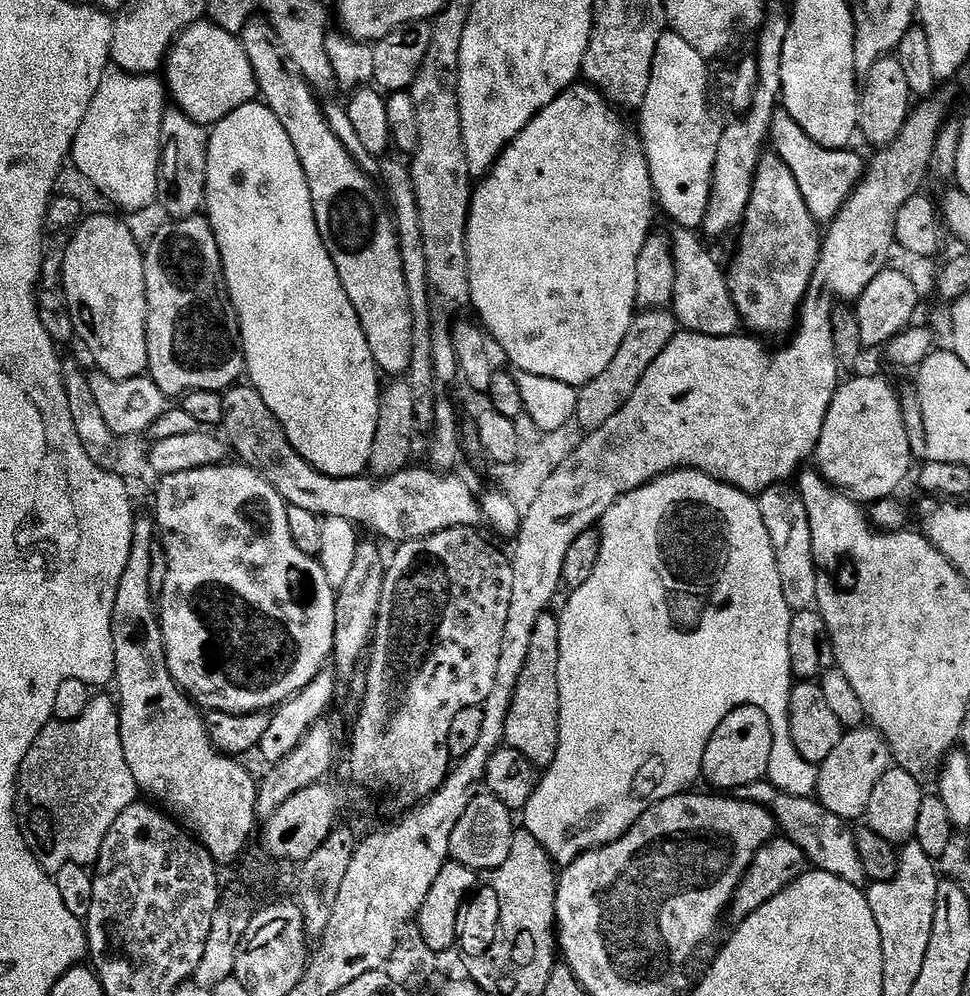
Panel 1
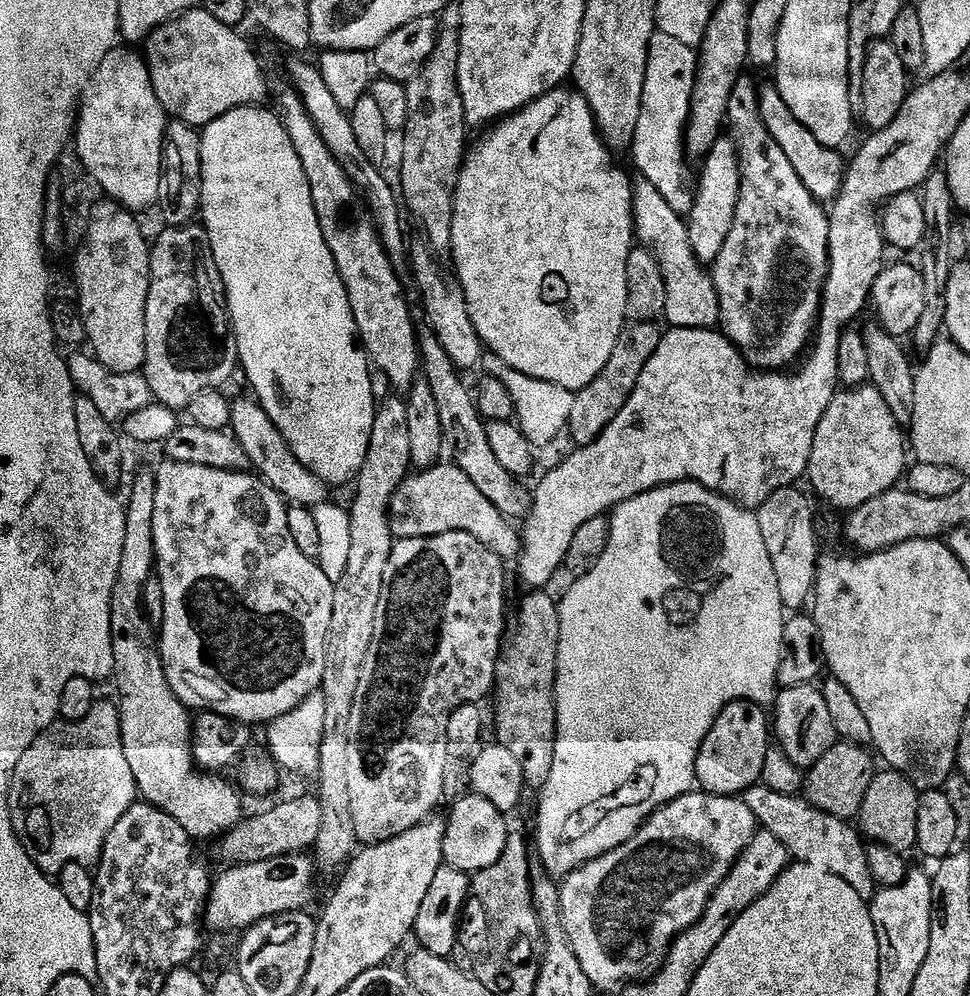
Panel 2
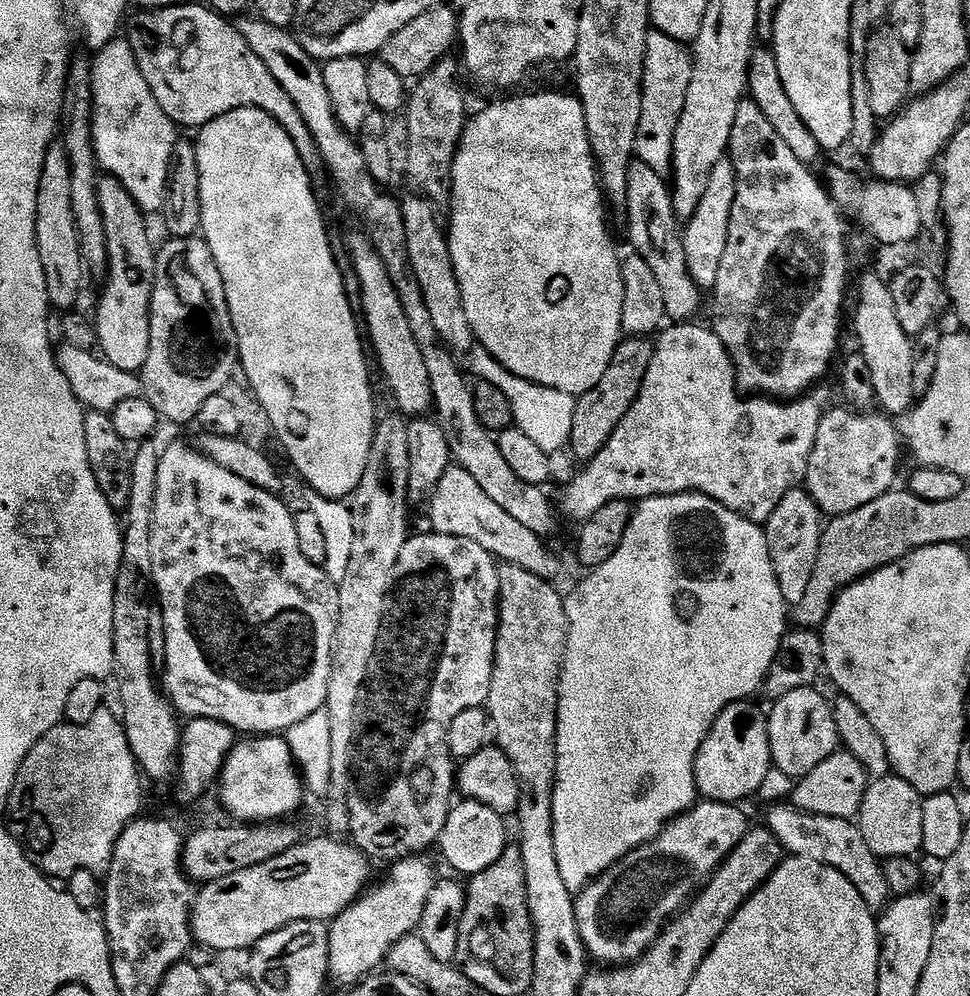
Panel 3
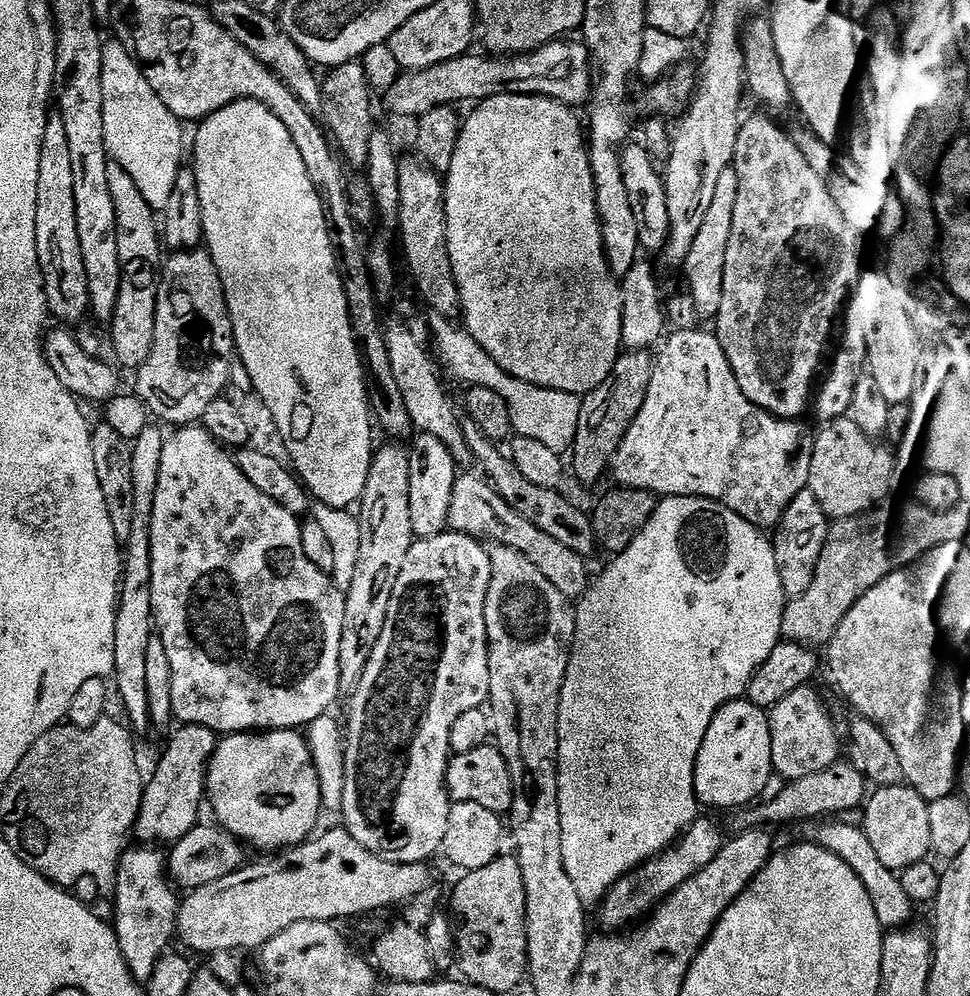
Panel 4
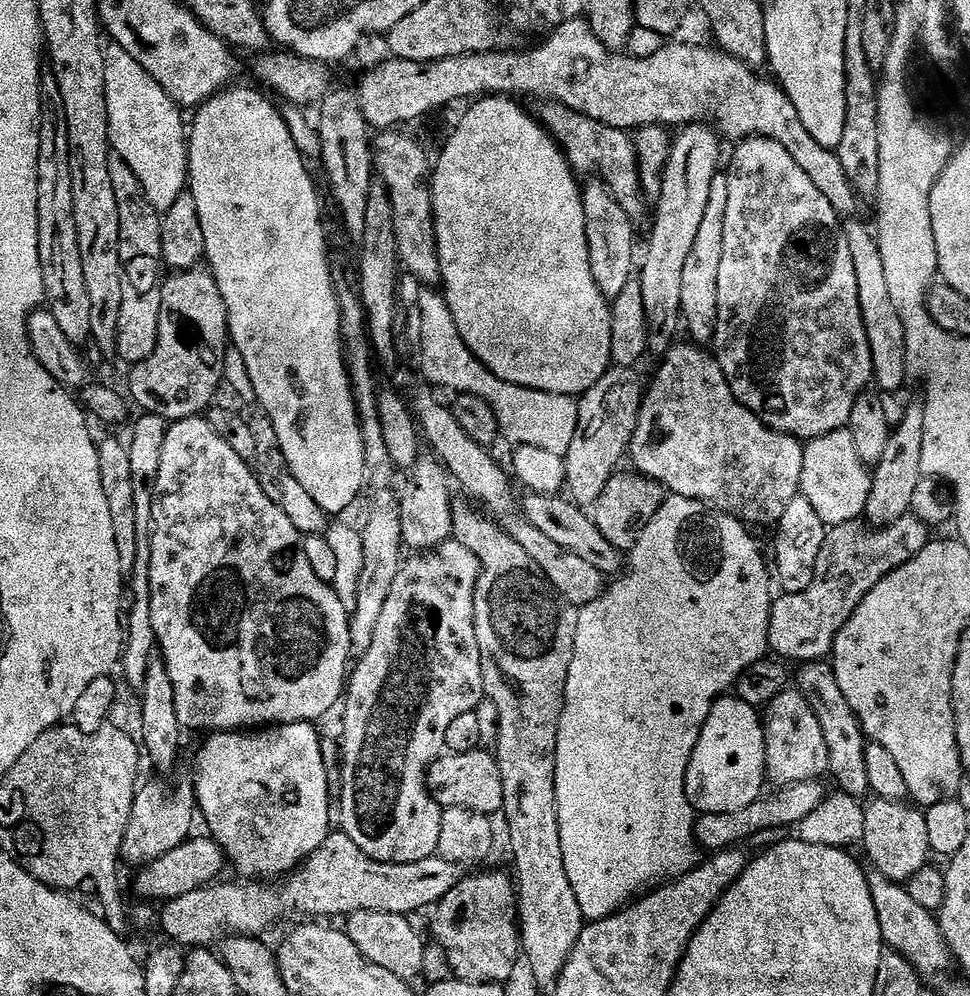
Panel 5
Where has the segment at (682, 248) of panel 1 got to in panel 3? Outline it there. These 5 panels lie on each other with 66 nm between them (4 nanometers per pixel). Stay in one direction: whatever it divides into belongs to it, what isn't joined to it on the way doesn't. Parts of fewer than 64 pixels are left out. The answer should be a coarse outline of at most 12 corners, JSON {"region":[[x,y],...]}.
{"region":[[628,171],[631,251],[646,260],[672,322],[692,322],[682,224],[665,177]]}

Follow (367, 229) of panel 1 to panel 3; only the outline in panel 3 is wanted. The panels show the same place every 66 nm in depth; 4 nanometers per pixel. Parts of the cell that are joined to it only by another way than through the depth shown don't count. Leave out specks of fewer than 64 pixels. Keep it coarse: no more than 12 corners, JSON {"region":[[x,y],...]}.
{"region":[[367,236],[346,240],[358,308],[397,409],[434,408],[430,370]]}

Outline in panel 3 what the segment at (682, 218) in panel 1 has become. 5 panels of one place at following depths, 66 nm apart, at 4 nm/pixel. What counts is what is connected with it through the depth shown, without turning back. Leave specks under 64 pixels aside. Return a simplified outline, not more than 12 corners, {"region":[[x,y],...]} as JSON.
{"region":[[649,31],[635,159],[661,174],[691,73],[691,51]]}

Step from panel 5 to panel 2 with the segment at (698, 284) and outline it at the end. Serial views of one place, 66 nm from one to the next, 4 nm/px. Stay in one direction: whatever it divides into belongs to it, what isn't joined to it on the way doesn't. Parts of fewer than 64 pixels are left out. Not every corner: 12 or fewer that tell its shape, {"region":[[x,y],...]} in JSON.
{"region":[[736,141],[703,157],[686,223],[711,266],[734,226],[740,193]]}

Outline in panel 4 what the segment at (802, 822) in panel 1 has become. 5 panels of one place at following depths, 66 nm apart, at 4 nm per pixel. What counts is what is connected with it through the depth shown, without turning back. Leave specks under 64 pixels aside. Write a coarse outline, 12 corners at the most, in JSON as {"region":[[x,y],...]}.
{"region":[[808,822],[803,839],[862,878],[880,927],[899,930],[914,905],[863,827]]}

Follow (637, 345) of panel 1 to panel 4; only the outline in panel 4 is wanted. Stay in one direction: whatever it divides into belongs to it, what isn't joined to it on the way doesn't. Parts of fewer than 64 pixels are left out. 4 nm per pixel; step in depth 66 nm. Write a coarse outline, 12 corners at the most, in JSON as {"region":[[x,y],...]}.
{"region":[[625,351],[583,397],[570,449],[576,476],[609,471],[634,422],[654,356]]}

